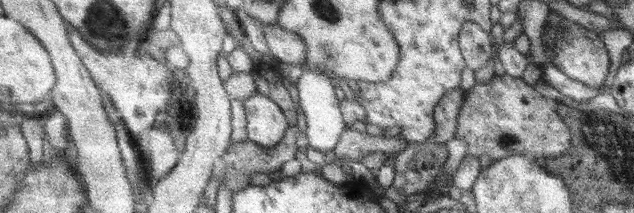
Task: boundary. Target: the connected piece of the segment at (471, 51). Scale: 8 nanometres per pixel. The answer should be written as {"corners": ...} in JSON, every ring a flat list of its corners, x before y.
{"corners":[[471,21,464,23,464,28,460,32,459,44,467,66,473,71,483,68,489,58,495,54,490,34]]}

